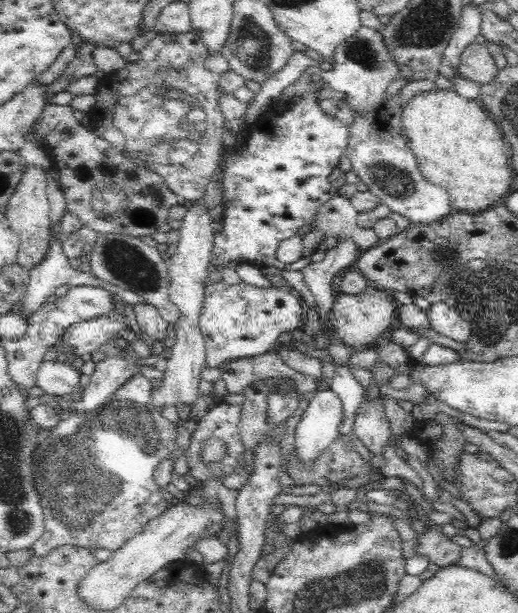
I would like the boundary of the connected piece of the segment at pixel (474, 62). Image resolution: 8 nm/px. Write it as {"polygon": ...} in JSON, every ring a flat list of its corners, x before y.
{"polygon":[[474,41,460,54,460,64,456,73,482,85,492,81,497,76,498,70,488,49]]}

